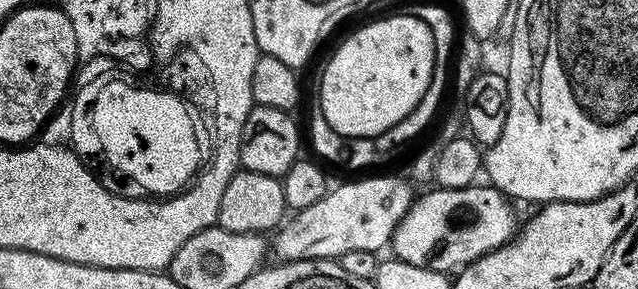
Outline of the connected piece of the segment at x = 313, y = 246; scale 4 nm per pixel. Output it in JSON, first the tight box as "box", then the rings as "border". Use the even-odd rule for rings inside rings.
{"box":[270,174,414,263],"border":[[[380,174],[377,178],[364,178],[368,176],[360,176],[357,182],[344,182],[341,186],[333,185],[331,189],[329,189],[327,194],[322,196],[322,200],[318,200],[318,204],[310,204],[310,208],[302,208],[301,210],[295,211],[275,231],[274,237],[276,239],[271,239],[270,242],[270,250],[274,255],[276,253],[275,261],[277,263],[282,262],[297,262],[298,260],[310,260],[311,258],[326,258],[329,260],[339,260],[340,257],[346,252],[354,252],[355,250],[371,250],[373,252],[380,252],[380,249],[387,247],[389,242],[391,241],[392,234],[396,231],[396,225],[400,222],[404,213],[412,207],[412,203],[414,201],[414,193],[412,194],[412,189],[414,189],[413,183],[408,180],[407,177],[401,176],[401,178],[395,178],[392,174]]]}

